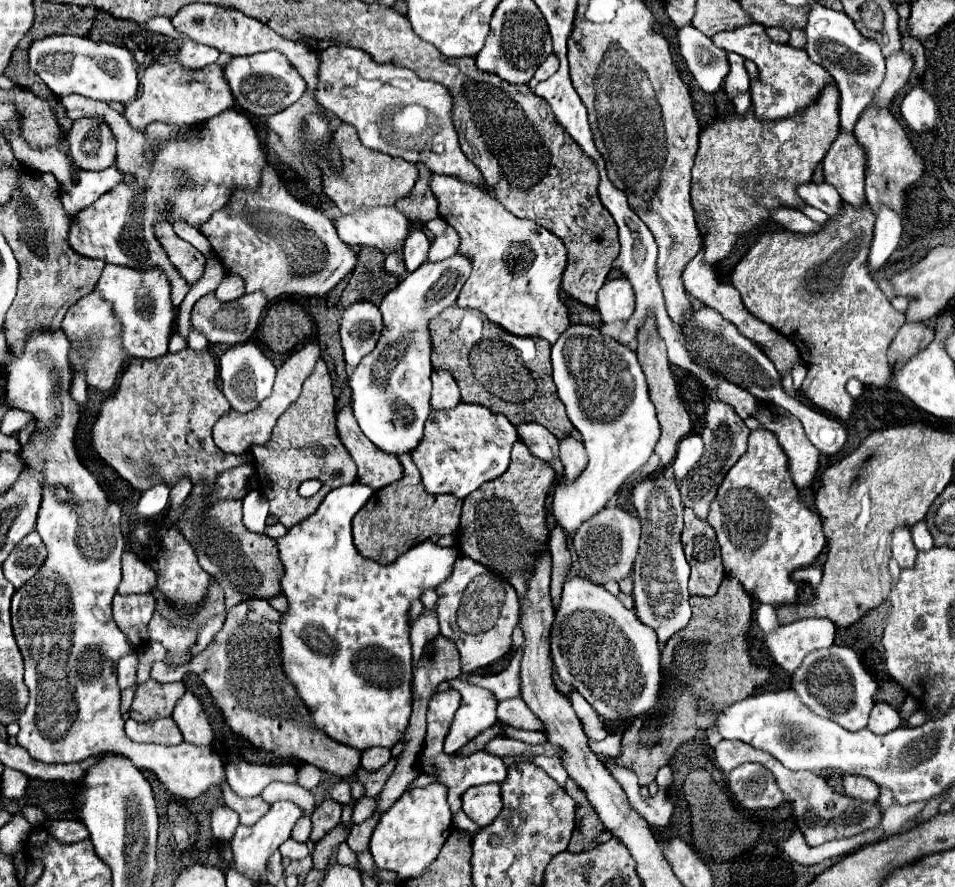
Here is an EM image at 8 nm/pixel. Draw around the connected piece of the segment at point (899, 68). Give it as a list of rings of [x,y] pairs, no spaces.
[[[903,50],[897,52],[897,56],[889,56],[887,58],[885,80],[879,86],[879,90],[875,92],[875,98],[871,102],[871,108],[875,108],[875,110],[887,108],[889,102],[895,98],[895,94],[907,84],[911,70],[913,70],[913,60]]]

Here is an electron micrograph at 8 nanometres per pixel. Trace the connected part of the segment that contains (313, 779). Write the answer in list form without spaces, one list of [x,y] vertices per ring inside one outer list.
[[[301,764],[297,774],[299,774],[297,776],[297,784],[307,788],[307,790],[313,790],[321,782],[321,770],[315,768],[313,764]]]

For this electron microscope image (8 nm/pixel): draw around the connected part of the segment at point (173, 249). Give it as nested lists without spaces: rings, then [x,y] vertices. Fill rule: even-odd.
[[[159,222],[155,232],[157,232],[163,248],[167,250],[171,262],[179,268],[179,272],[187,280],[187,284],[193,286],[205,270],[205,256],[197,248],[193,248],[189,242],[181,240],[173,232],[173,226],[169,222]]]

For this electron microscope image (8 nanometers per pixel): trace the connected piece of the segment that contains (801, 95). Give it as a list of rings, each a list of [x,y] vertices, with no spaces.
[[[747,24],[729,32],[719,32],[711,40],[719,48],[737,52],[757,64],[758,76],[751,81],[751,98],[755,114],[763,120],[793,116],[793,112],[799,112],[801,108],[805,108],[805,104],[817,100],[817,90],[825,88],[825,84],[833,80],[833,76],[829,76],[825,68],[809,60],[806,50],[795,50],[789,44],[775,44],[773,40],[769,40],[763,24]]]

